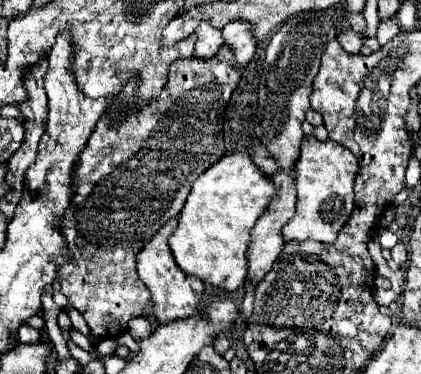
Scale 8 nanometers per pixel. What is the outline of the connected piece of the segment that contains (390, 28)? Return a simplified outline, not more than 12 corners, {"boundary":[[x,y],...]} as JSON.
{"boundary":[[393,19],[379,23],[377,41],[385,45],[397,33],[399,25]]}

